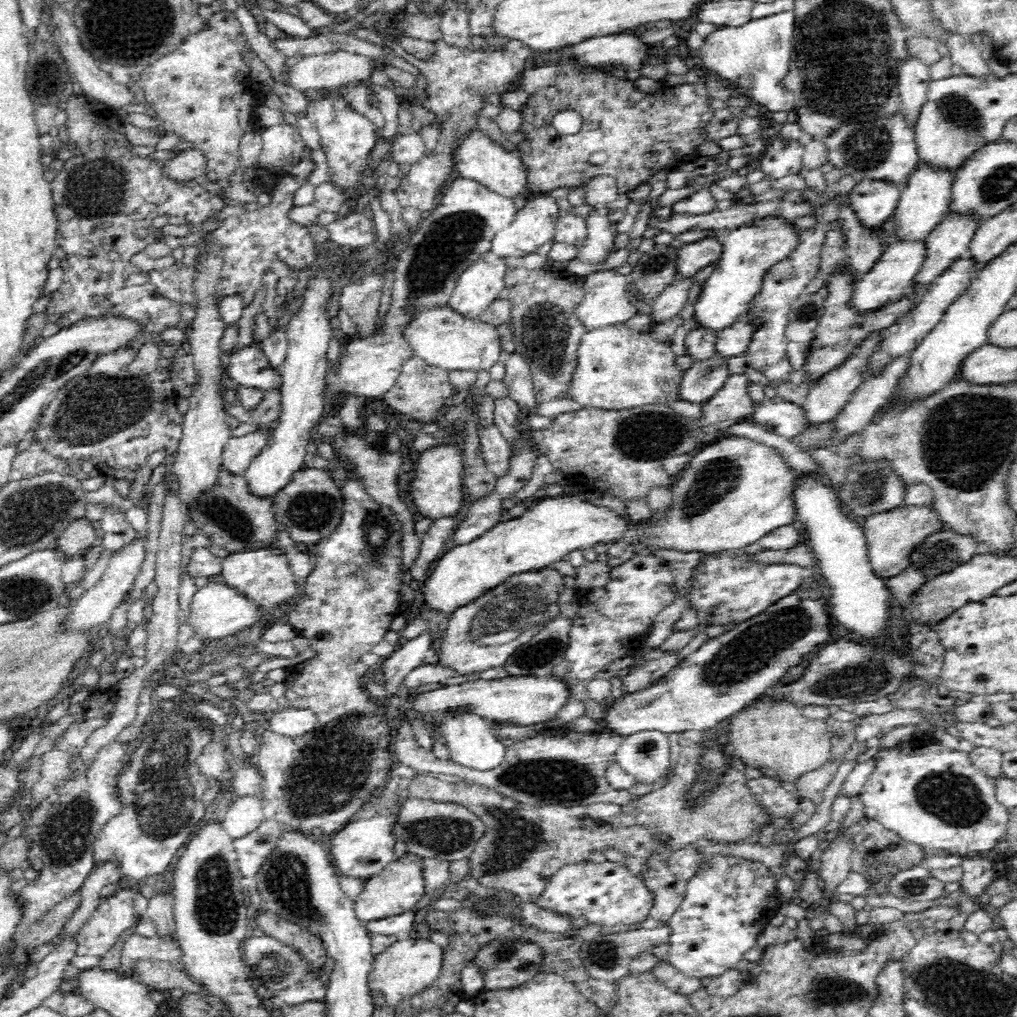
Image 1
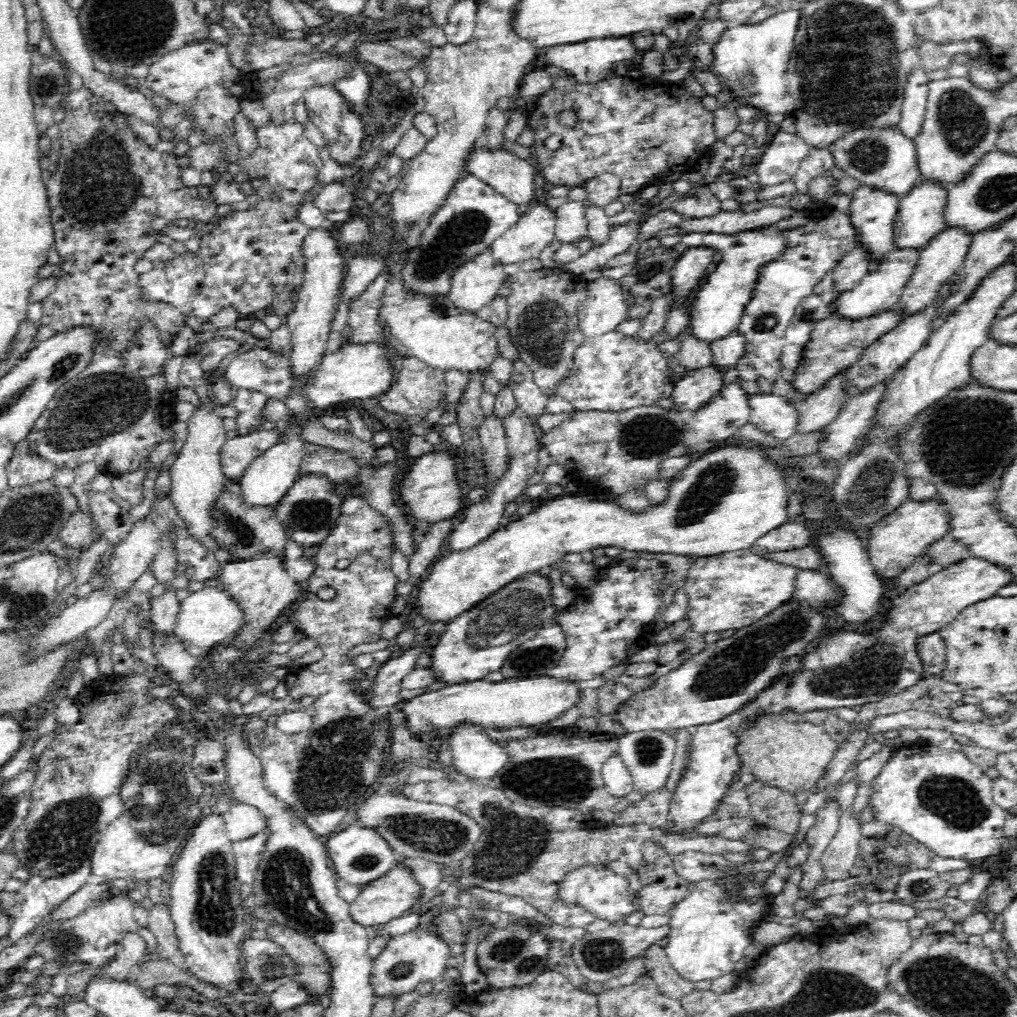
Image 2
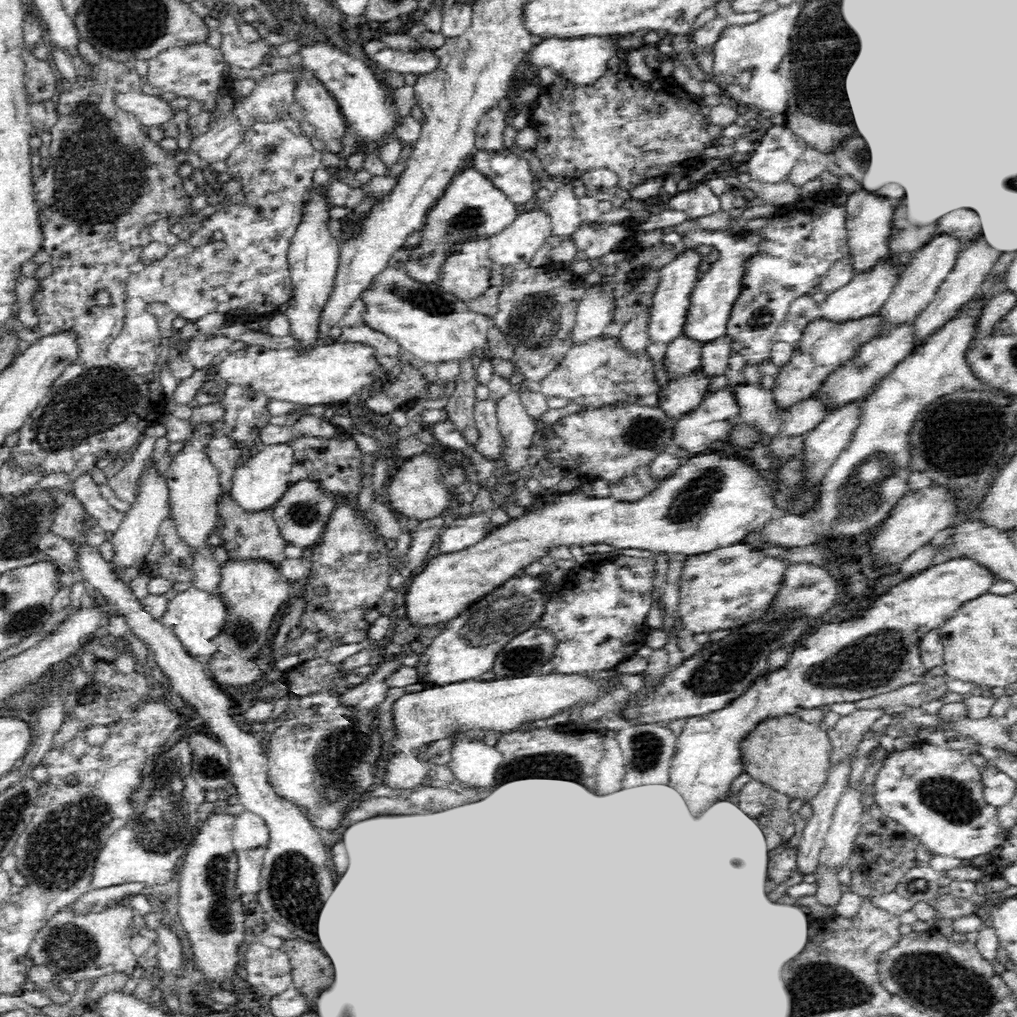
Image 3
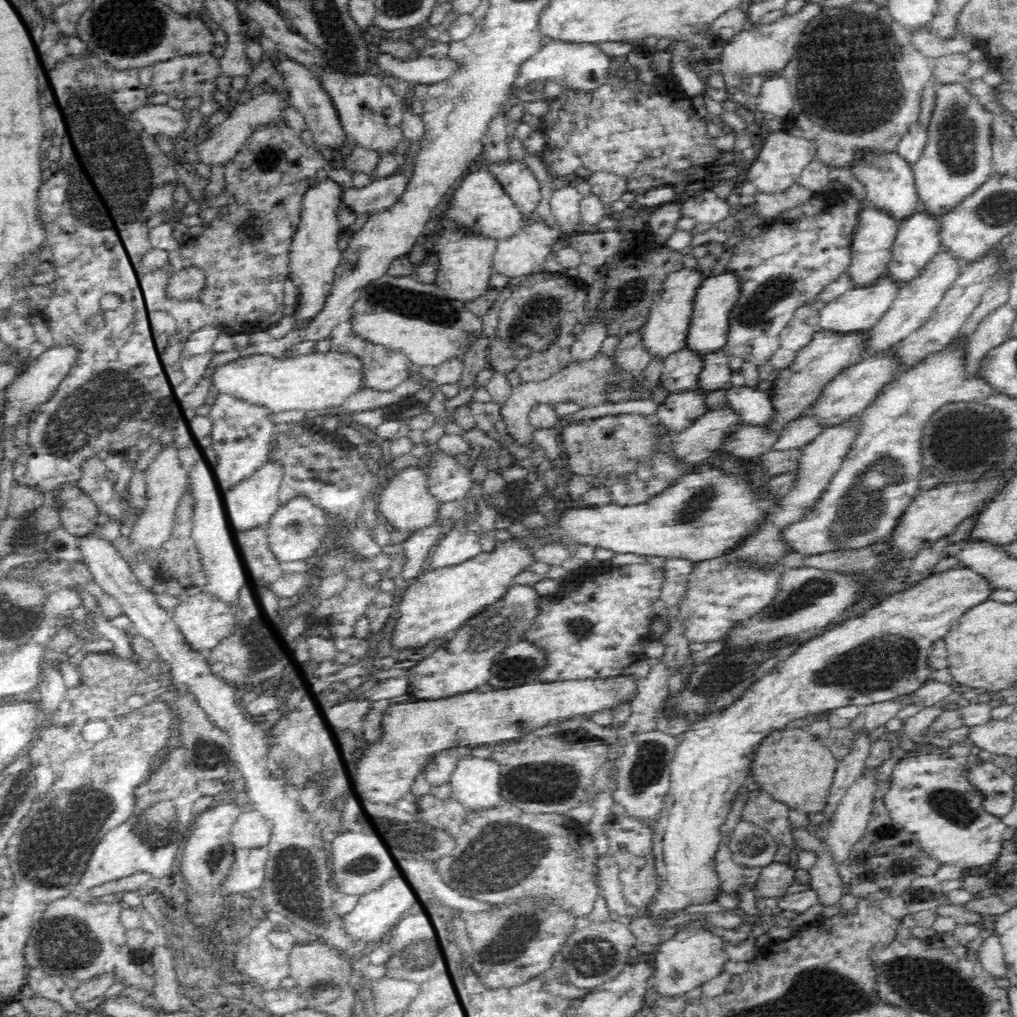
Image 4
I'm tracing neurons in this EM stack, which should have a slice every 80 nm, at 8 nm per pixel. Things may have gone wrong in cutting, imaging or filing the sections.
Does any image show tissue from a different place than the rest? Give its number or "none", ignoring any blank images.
none

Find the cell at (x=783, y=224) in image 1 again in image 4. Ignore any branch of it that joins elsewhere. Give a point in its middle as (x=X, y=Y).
(x=708, y=332)

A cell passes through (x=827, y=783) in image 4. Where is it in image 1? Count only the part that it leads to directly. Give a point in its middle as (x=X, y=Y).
(x=777, y=739)

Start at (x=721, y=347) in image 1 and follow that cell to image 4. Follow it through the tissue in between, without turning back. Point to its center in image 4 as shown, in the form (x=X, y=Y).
(x=715, y=376)

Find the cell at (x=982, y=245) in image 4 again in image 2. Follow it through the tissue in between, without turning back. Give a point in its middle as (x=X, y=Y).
(x=1000, y=185)

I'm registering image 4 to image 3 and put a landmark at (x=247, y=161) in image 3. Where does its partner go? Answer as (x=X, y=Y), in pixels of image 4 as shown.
(x=248, y=167)

